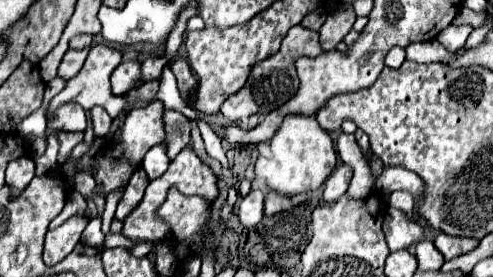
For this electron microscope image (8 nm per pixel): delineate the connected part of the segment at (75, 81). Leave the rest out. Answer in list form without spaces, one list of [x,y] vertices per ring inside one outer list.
[[[94,45],[94,47],[90,47],[90,53],[88,53],[88,59],[86,59],[84,67],[82,67],[80,73],[78,73],[76,77],[72,77],[72,79],[66,83],[66,87],[50,101],[50,105],[48,105],[48,109],[46,109],[46,117],[52,119],[54,113],[56,113],[62,105],[66,105],[66,103],[70,103],[70,101],[72,101],[72,103],[80,103],[86,111],[88,111],[90,107],[94,107],[94,105],[100,105],[100,107],[104,107],[104,109],[108,111],[110,117],[116,117],[116,115],[124,109],[124,99],[122,99],[122,97],[114,97],[114,93],[110,93],[110,75],[112,75],[112,71],[114,71],[120,63],[122,63],[122,53],[120,53],[118,49],[112,49],[112,47],[108,47],[108,45]]]

